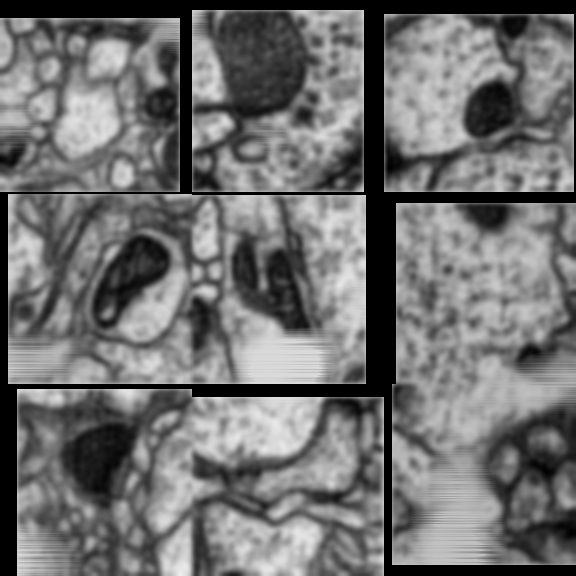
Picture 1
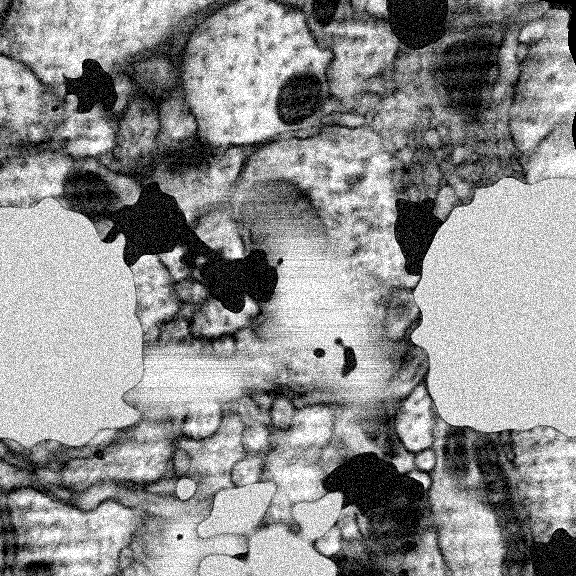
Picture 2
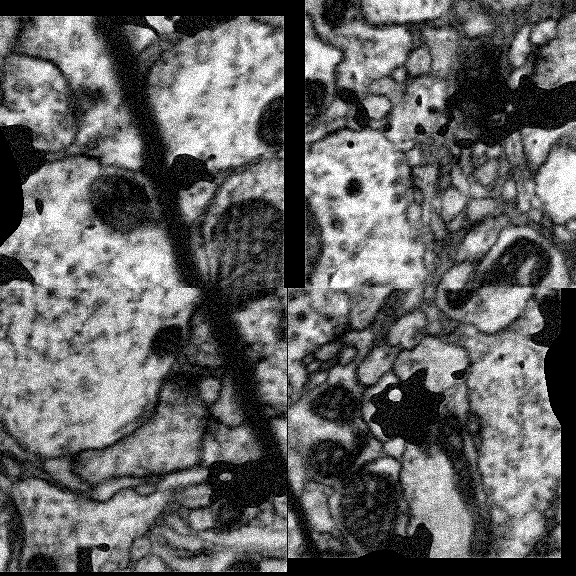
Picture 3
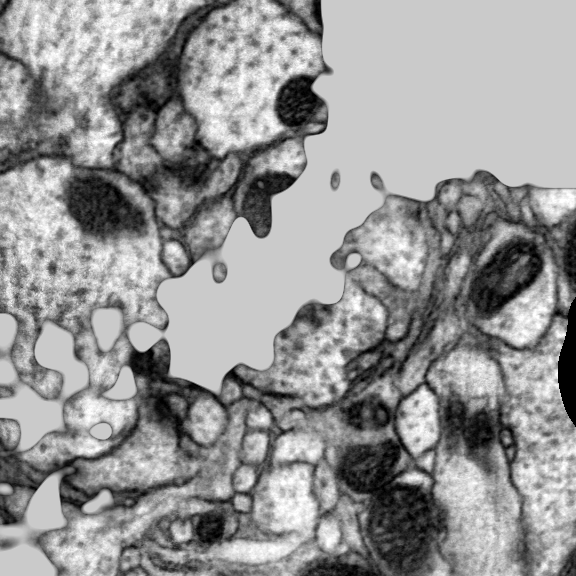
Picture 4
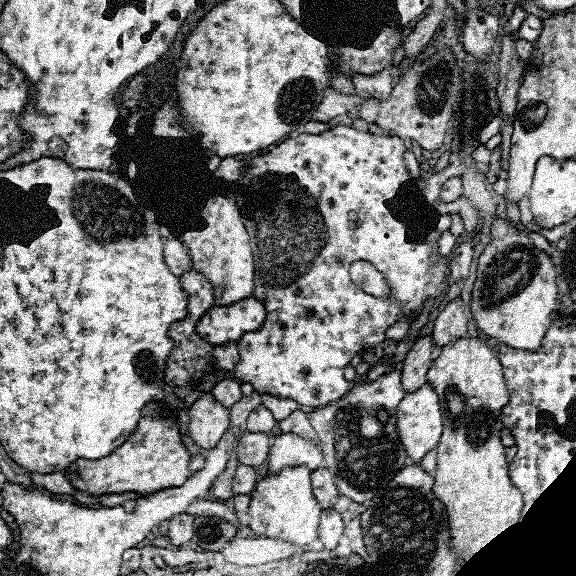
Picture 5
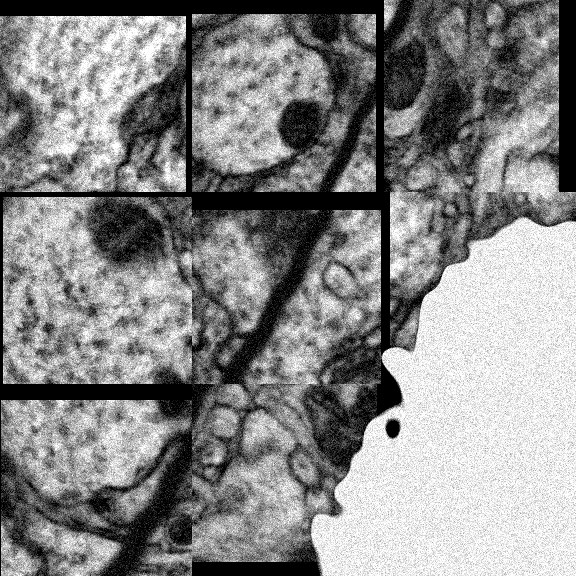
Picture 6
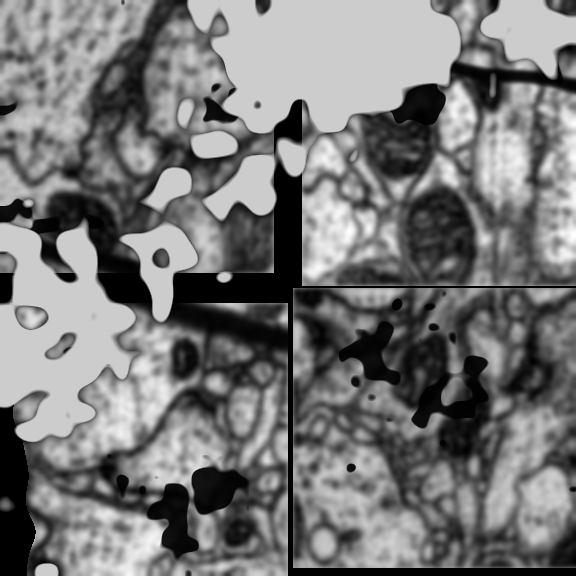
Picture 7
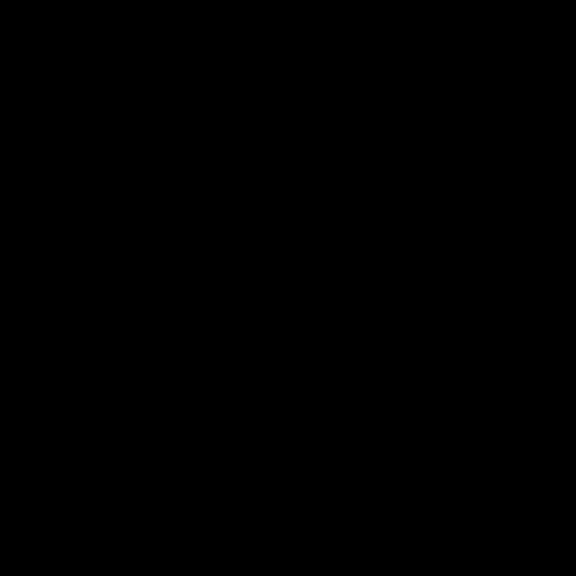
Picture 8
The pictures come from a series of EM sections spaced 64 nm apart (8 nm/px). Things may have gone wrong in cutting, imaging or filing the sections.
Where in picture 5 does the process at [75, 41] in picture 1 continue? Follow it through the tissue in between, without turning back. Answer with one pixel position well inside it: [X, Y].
[298, 422]

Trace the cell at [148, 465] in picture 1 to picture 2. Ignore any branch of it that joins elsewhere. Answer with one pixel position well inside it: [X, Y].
[507, 58]

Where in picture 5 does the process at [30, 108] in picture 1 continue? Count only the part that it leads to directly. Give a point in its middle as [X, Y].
[244, 483]

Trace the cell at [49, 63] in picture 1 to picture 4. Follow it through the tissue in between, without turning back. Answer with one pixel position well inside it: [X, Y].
[256, 444]

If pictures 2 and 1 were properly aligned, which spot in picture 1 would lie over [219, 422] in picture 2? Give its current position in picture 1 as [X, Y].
[14, 56]

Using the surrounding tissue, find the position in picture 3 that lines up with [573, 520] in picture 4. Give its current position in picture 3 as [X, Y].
[537, 510]

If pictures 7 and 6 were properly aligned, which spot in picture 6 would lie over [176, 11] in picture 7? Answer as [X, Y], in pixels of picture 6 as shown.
[211, 36]

